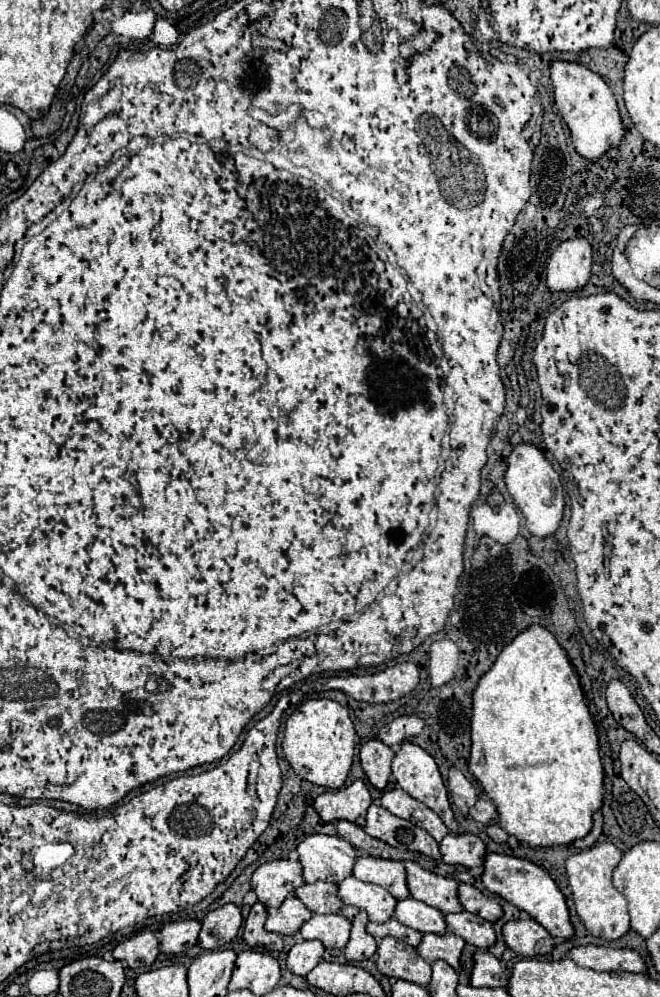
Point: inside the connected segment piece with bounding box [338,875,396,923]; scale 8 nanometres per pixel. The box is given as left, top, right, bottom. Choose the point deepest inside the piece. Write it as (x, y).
(375, 900)

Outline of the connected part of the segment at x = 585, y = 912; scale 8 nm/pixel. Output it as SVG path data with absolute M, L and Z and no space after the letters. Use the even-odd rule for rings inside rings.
M598 843L590 849L584 849L572 857L568 857L568 861L566 861L568 883L570 883L570 889L574 895L574 905L576 905L578 917L594 937L600 937L606 941L616 941L624 933L630 931L626 899L620 895L620 891L616 891L616 887L612 883L612 871L614 871L616 863L620 863L620 859L622 859L622 851L616 845Z

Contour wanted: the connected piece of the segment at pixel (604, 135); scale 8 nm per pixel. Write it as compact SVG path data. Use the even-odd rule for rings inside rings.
M554 61L550 65L550 73L554 83L556 105L570 129L570 139L576 153L588 161L598 161L610 147L620 145L624 137L624 125L620 119L616 99L610 87L602 81L602 77L580 63L568 61Z

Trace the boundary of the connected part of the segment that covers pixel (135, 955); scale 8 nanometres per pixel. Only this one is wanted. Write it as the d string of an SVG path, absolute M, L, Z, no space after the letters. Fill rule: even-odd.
M142 931L138 935L118 943L116 949L112 951L114 959L126 963L132 969L150 967L156 961L159 953L159 941L154 937L152 931Z

